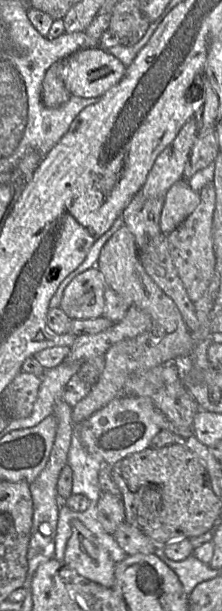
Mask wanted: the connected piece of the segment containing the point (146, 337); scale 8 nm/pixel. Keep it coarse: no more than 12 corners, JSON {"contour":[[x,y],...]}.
{"contour":[[124,223],[94,268],[152,318],[111,346],[97,383],[72,409],[80,424],[130,375],[187,357],[196,343],[174,301],[146,273]]}

